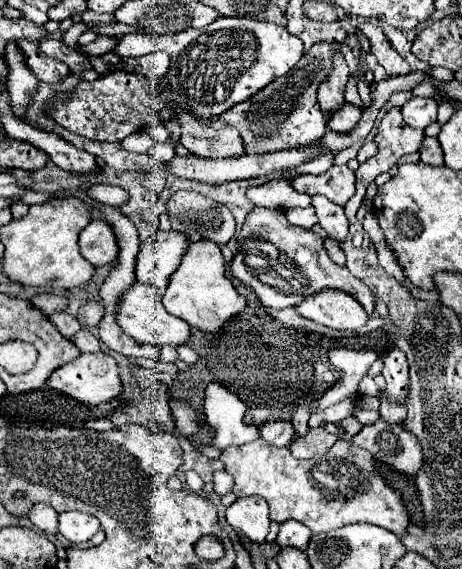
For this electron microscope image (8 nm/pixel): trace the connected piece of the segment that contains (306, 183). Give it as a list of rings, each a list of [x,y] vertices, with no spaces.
[[[332,166],[322,174],[306,174],[292,180],[292,186],[298,192],[310,196],[326,196],[332,202],[344,206],[346,200],[354,194],[354,172],[348,166]]]

